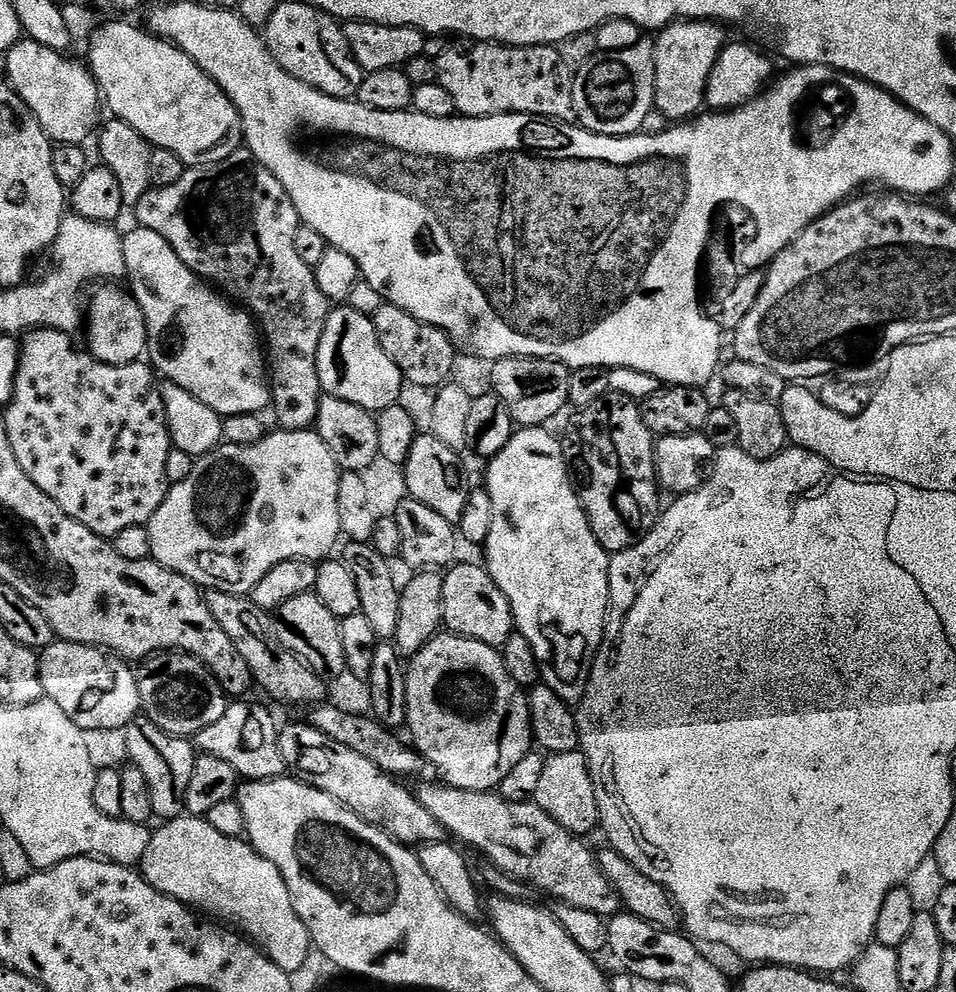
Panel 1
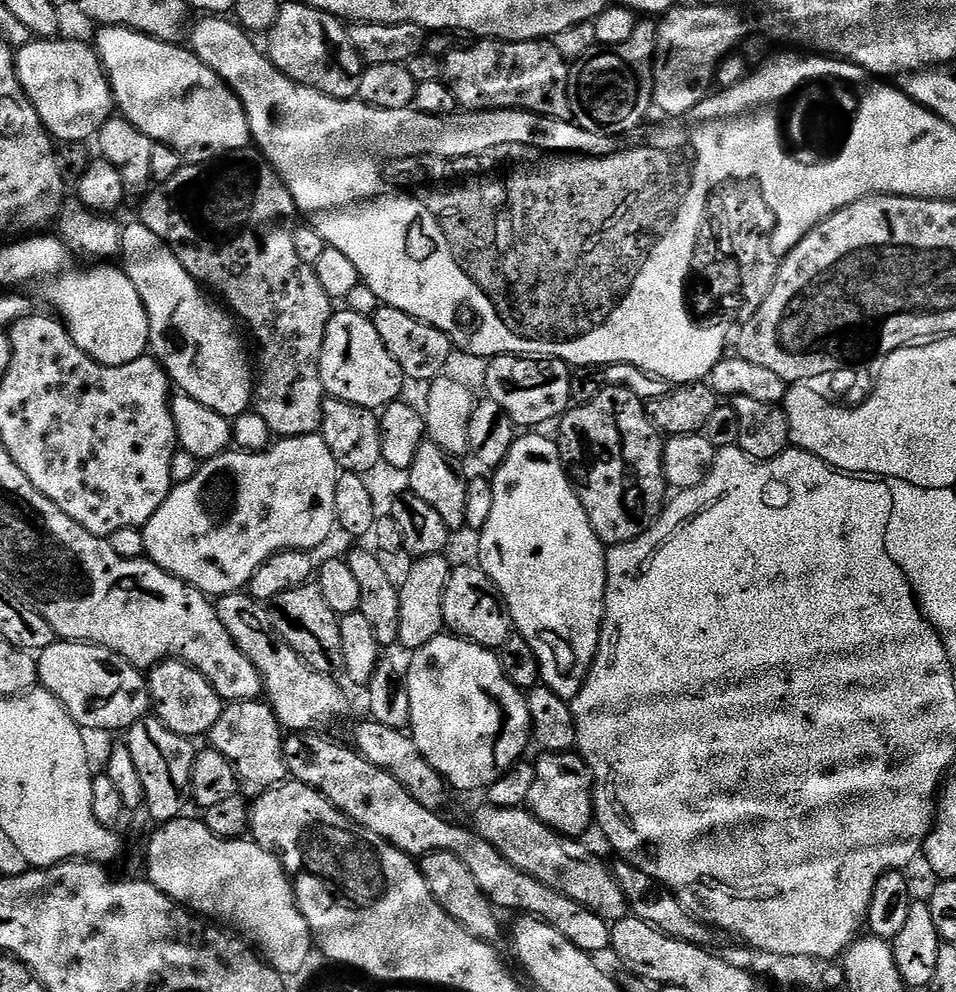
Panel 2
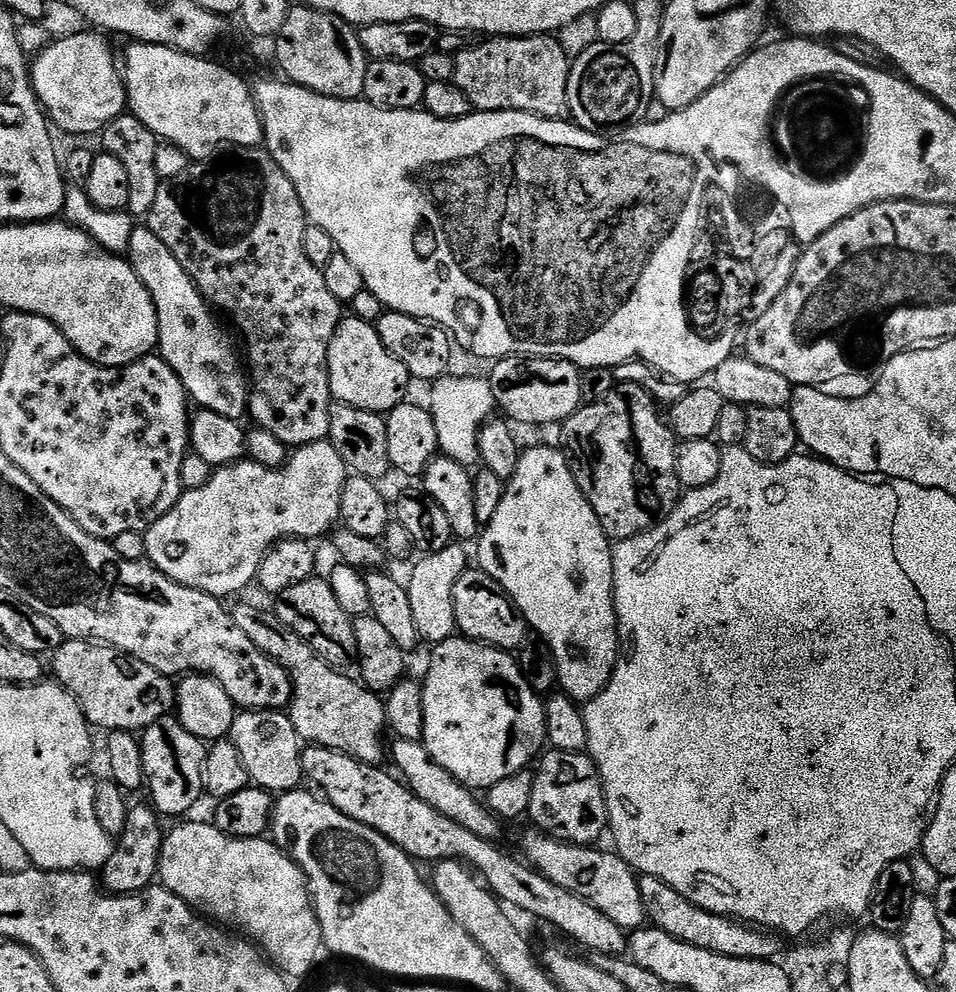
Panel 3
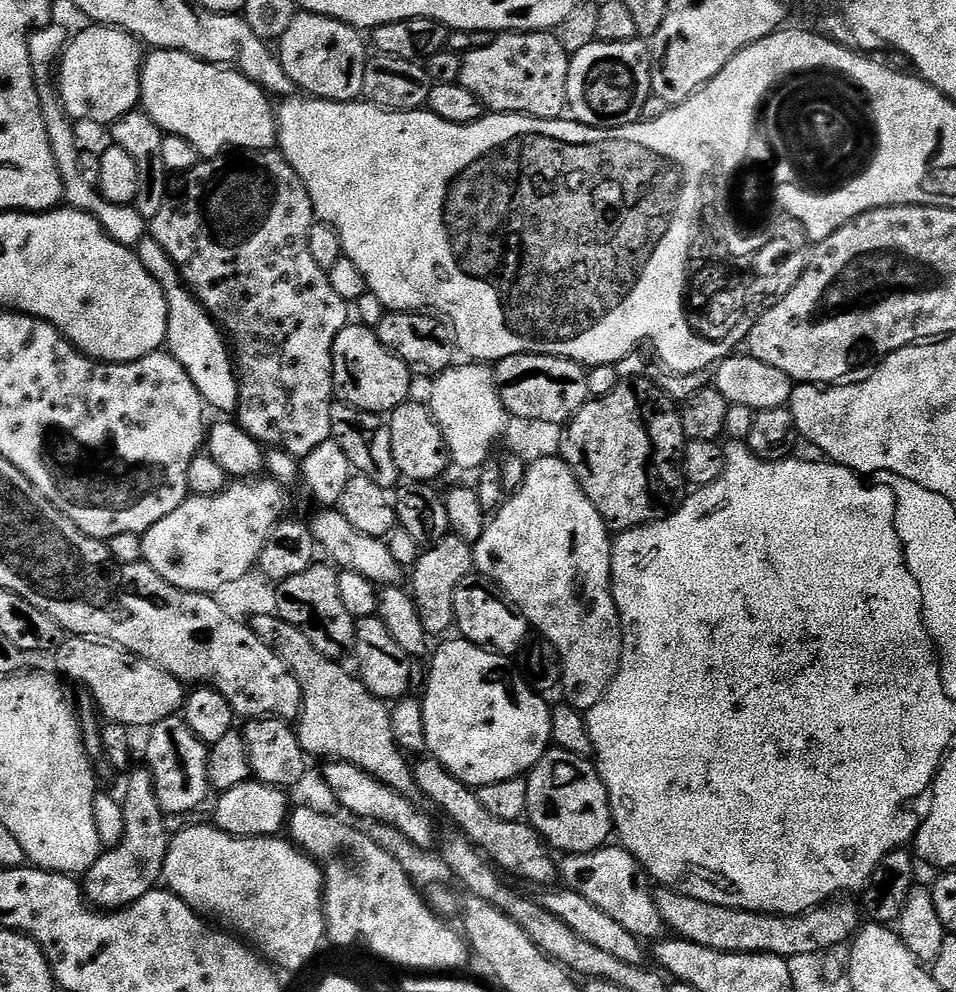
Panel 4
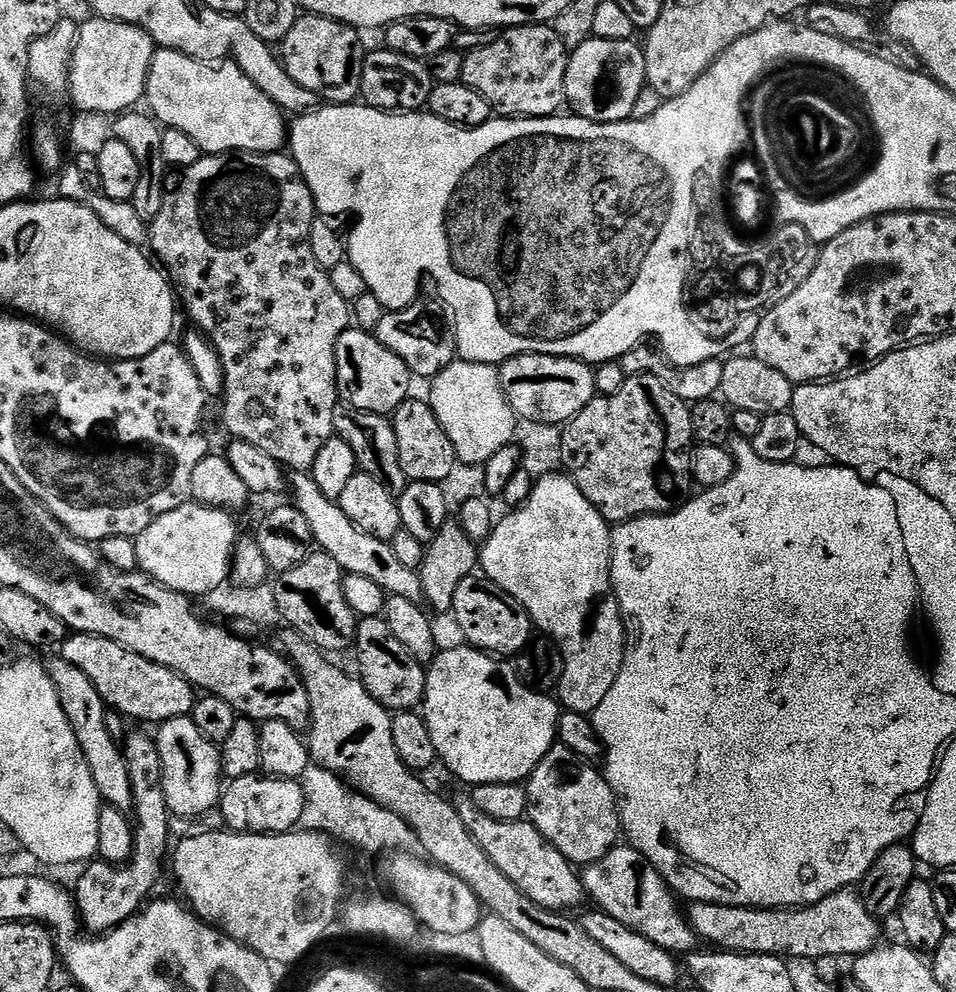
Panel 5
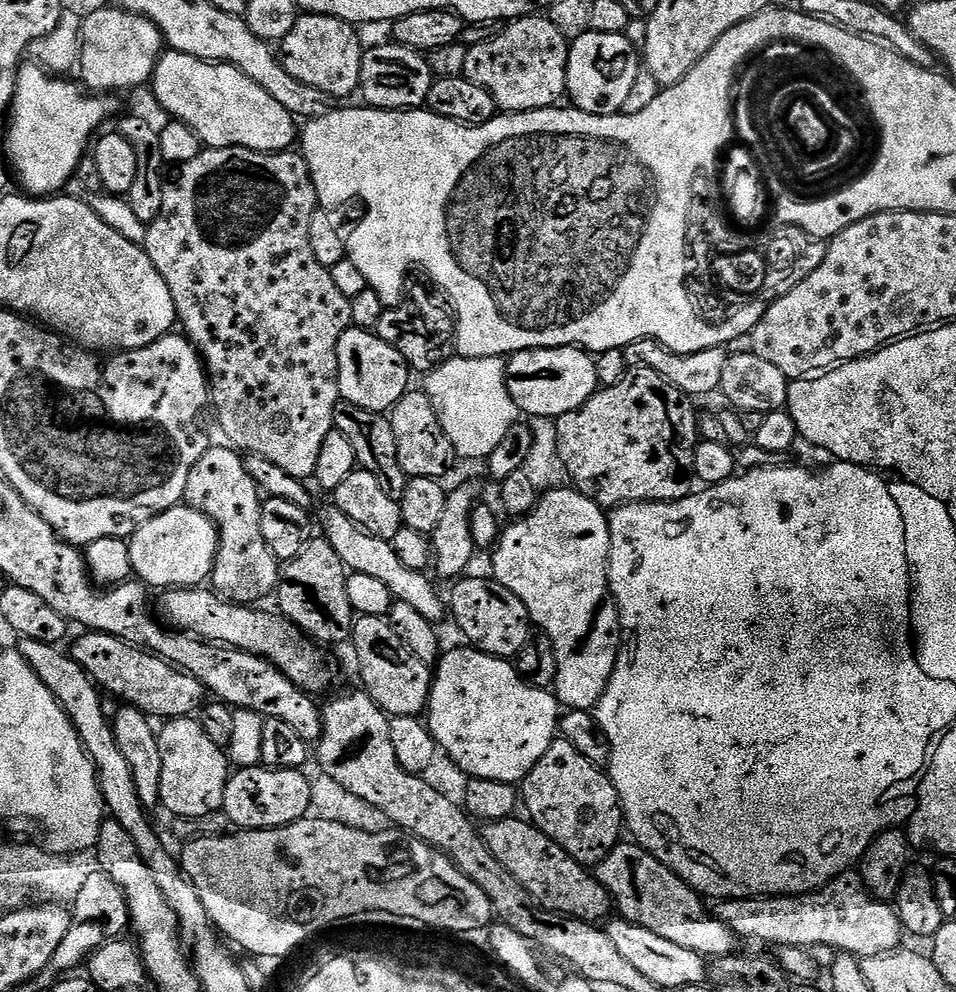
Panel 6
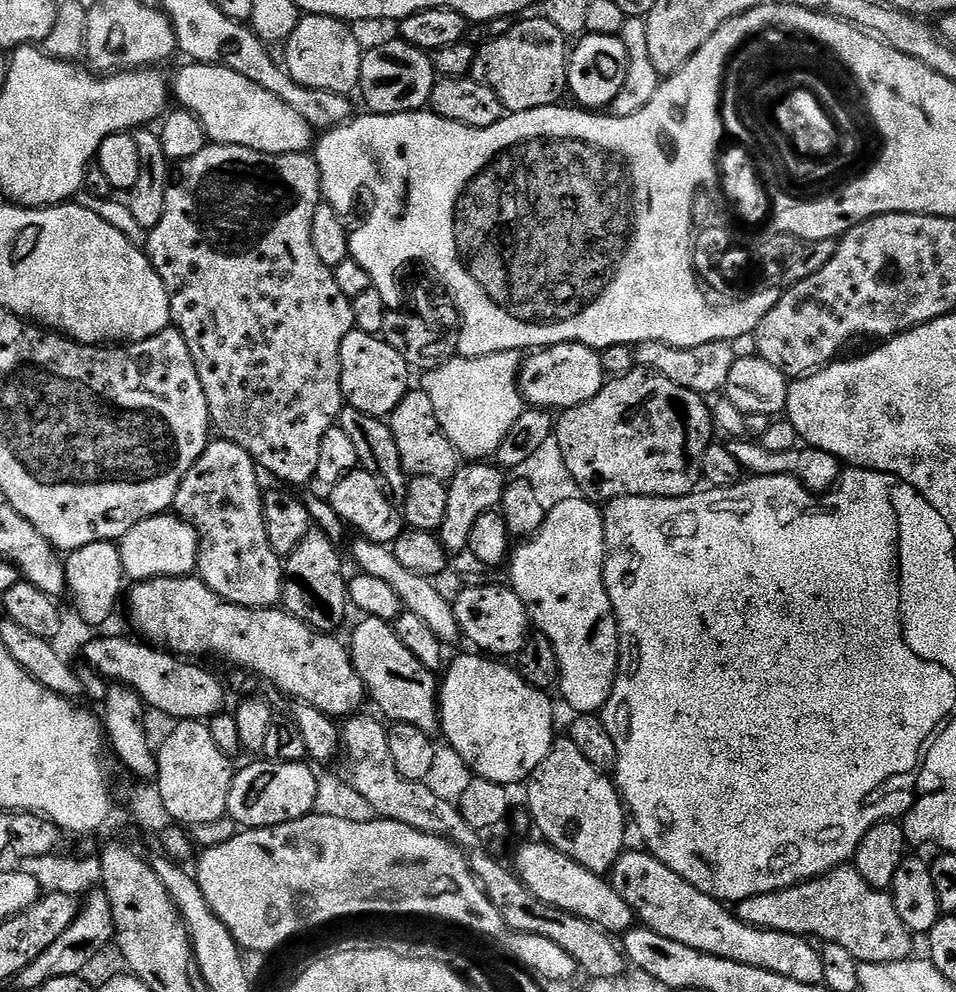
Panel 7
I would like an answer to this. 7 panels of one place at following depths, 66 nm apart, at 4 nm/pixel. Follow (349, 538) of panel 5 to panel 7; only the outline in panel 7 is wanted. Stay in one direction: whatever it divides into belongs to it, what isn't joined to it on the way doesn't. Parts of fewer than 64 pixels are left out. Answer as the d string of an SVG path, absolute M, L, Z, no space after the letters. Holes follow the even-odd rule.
M356 538L352 544L352 556L356 559L356 564L361 573L365 576L373 576L374 578L382 578L382 582L387 582L392 589L398 594L398 598L402 598L405 609L407 611L418 614L418 618L422 618L422 622L426 622L426 626L430 626L430 630L434 630L434 634L438 634L438 638L446 646L452 646L457 639L461 639L462 633L456 617L456 609L453 601L448 600L435 587L433 581L422 578L418 574L410 574L410 570L405 570L398 562L398 558L394 558L391 547L386 544L375 544L363 538Z

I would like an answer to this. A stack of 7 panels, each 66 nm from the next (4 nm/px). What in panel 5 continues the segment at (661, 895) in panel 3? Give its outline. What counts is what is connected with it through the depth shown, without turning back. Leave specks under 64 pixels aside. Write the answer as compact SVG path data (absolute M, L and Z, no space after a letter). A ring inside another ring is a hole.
M852 888L822 898L816 904L806 904L803 908L743 908L726 906L701 900L689 903L686 908L688 925L694 929L701 941L709 940L709 945L720 950L751 954L753 956L779 956L781 958L800 957L819 961L819 956L848 956L855 958L877 947L881 921L866 910L863 900Z

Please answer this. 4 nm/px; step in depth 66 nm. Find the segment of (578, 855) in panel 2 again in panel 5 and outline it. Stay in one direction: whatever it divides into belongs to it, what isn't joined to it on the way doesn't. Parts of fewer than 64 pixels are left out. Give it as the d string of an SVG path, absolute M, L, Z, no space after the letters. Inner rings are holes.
M611 848L602 859L583 869L582 879L587 899L593 900L599 911L610 914L610 918L618 918L622 926L630 926L634 934L642 934L642 938L658 942L658 946L673 954L688 954L697 947L698 937L688 925L687 915L676 905L677 897L660 871L636 848Z

